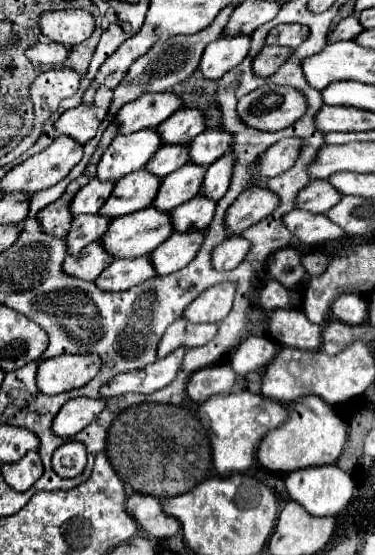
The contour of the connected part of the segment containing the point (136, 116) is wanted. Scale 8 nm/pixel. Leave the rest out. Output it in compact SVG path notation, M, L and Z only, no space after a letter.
M146 93L126 103L116 115L116 121L120 123L120 133L134 133L140 129L158 127L180 107L182 97L176 93Z

